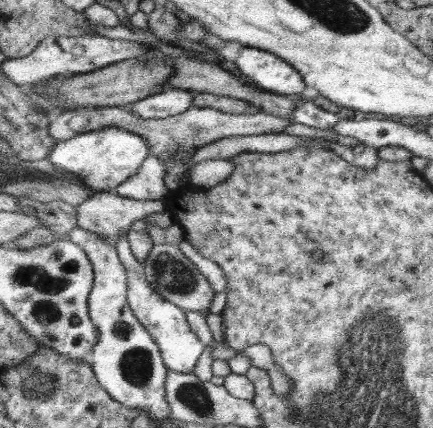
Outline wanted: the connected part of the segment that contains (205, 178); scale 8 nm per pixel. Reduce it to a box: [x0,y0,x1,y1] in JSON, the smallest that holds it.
[187,159,233,188]

